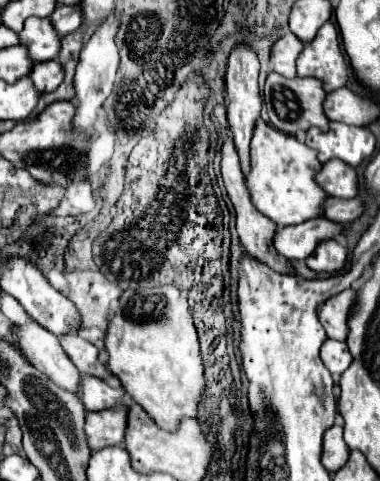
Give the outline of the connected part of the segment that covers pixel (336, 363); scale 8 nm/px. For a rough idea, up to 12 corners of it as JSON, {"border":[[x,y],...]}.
{"border":[[328,339],[320,357],[332,375],[344,373],[352,355],[344,341]]}

